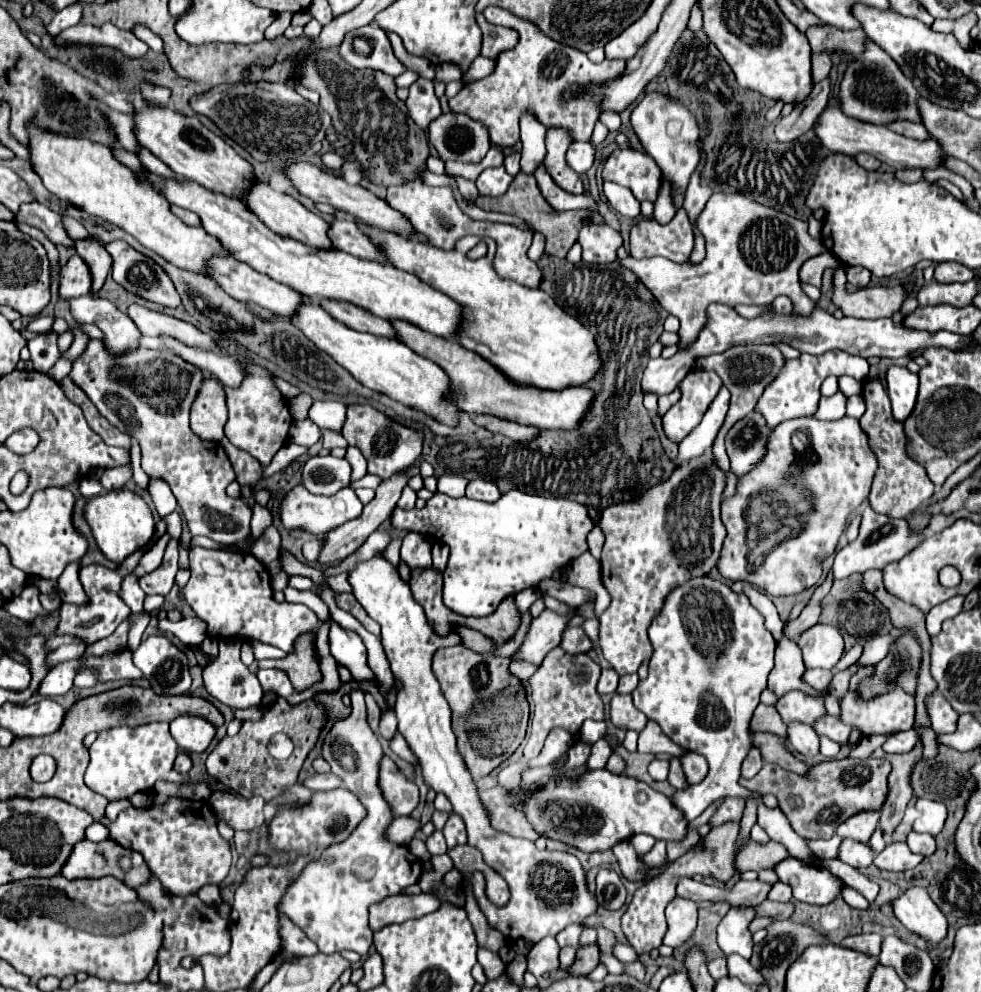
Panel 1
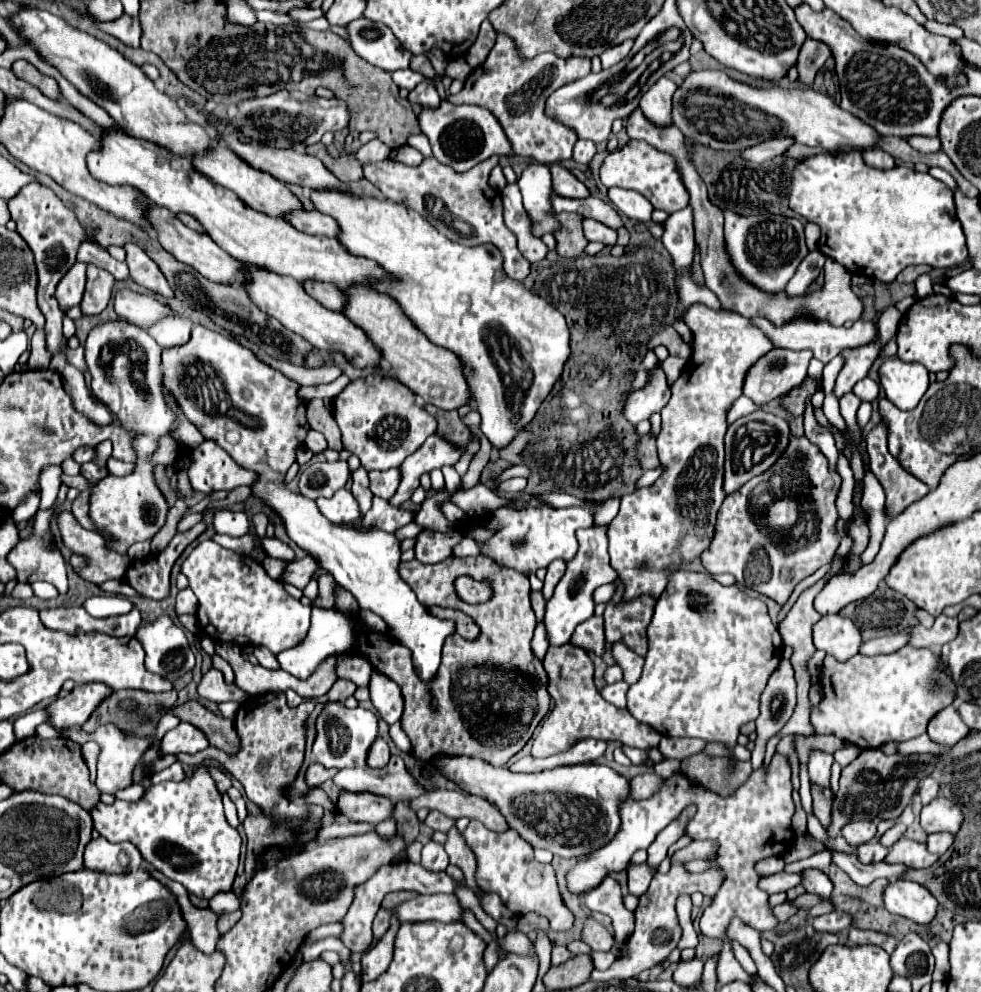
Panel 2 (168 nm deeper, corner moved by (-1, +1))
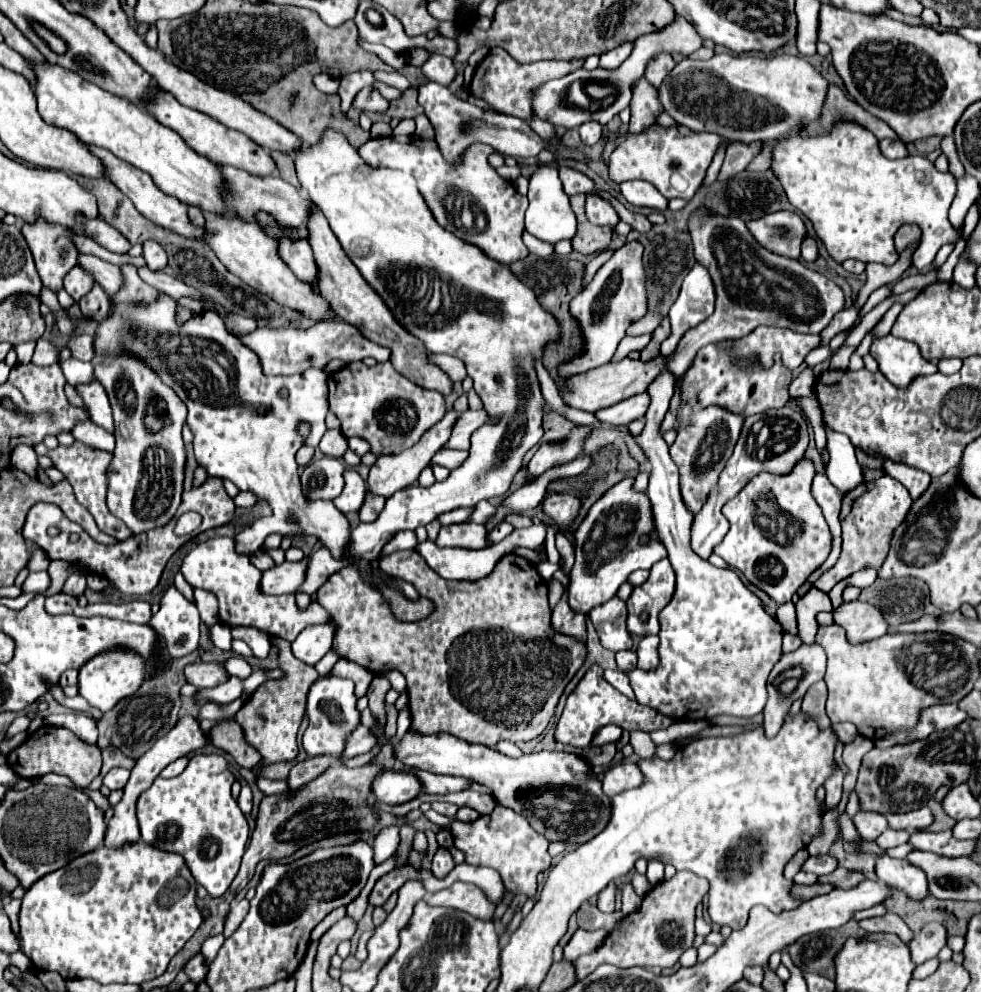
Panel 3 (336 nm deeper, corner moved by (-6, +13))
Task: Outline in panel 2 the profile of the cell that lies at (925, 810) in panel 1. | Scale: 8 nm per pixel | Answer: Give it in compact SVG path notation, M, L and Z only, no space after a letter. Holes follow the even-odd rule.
M936 797L930 805L924 805L920 815L920 825L926 833L940 833L940 831L958 833L962 821L964 821L962 809L946 797Z

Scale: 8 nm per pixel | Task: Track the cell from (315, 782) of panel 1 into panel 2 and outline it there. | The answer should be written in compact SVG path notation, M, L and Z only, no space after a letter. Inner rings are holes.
M391 756L386 767L354 767L342 769L334 783L346 791L370 791L374 795L382 795L398 803L400 799L416 799L422 795L420 783L410 775L404 761L399 756Z

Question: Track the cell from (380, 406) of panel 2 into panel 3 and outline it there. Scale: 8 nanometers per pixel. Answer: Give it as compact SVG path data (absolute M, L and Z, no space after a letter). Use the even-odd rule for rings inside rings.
M363 361L345 365L341 371L329 375L329 405L341 421L343 435L361 437L371 445L375 457L395 455L415 445L419 437L445 415L443 395L423 389L399 375L391 361L373 367Z

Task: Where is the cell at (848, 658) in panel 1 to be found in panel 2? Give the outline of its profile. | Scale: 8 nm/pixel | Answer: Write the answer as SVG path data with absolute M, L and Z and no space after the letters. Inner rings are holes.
M900 631L900 633L894 633L894 635L872 639L872 641L866 641L862 645L862 651L860 653L866 653L866 655L892 653L892 651L898 651L904 645L908 645L908 639L910 639L910 631Z

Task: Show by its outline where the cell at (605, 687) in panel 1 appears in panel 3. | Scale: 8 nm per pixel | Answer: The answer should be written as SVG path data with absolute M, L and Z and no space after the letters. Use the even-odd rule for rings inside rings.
M617 651L617 653L615 653L615 659L617 659L617 667L619 667L621 671L625 671L625 673L633 671L635 665L637 665L637 655L635 655L635 651Z

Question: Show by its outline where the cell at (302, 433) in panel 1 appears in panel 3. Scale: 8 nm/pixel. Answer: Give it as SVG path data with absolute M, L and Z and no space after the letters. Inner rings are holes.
M327 429L321 443L319 443L319 449L327 455L327 457L337 457L341 459L345 449L347 449L347 439L343 437L343 433L339 429Z

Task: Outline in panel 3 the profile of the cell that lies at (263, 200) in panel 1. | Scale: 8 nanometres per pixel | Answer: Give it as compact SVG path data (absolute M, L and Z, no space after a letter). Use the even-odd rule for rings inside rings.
M167 91L157 93L155 99L149 101L147 111L151 111L155 115L155 119L159 119L159 123L163 123L169 129L177 131L191 149L195 149L199 155L211 159L213 163L231 163L233 167L243 167L243 171L251 171L251 175L275 175L275 171L277 171L277 165L275 165L273 157L263 147L253 143L243 133L227 129L225 125L221 125L219 121L211 119L209 115L203 115L203 113L199 113L195 109L183 107Z

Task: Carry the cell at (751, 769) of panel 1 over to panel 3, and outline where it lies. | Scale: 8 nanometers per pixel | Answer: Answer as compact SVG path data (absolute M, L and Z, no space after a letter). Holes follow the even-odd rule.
M801 645L797 651L791 651L791 653L783 653L781 659L777 661L777 665L773 667L771 675L769 675L769 681L767 681L767 693L769 693L769 699L767 699L767 705L763 709L763 717L765 717L765 723L763 723L763 729L765 729L765 735L771 739L777 735L777 731L781 729L793 701L797 699L803 699L805 691L821 681L825 677L825 651L821 645Z

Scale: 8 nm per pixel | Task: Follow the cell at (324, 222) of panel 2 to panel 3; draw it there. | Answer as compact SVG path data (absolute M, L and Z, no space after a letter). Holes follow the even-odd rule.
M221 167L221 171L223 171L227 187L229 187L227 203L231 207L235 207L237 213L247 221L253 221L255 211L267 211L283 227L301 227L301 225L307 225L307 215L311 215L311 209L317 209L315 203L311 203L311 199L301 195L301 191L297 191L293 185L285 183L279 175L253 177L247 171L235 169L235 167Z

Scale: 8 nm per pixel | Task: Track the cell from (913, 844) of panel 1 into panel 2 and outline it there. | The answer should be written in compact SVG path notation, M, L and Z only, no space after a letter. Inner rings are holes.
M932 833L928 835L928 841L926 841L926 845L930 847L930 853L936 853L936 855L944 855L952 843L954 843L952 833Z

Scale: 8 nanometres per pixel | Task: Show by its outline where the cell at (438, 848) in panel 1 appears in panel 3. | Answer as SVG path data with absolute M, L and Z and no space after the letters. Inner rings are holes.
M439 847L435 851L435 855L433 855L433 861L431 861L433 875L435 877L445 877L453 867L455 867L455 863L453 863L453 857L451 857L449 849L447 847Z

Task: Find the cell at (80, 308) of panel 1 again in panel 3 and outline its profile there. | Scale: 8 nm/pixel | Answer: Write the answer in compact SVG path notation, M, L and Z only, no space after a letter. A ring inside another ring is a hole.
M123 351L111 357L111 363L103 361L95 367L95 377L105 387L115 419L115 439L117 447L113 451L113 461L109 465L109 491L107 491L107 507L109 511L121 519L135 535L147 533L157 527L165 527L177 507L181 505L181 491L183 491L183 467L185 467L185 449L181 439L181 427L187 417L187 407L167 387L155 371L147 365L145 359L133 355L131 351Z

